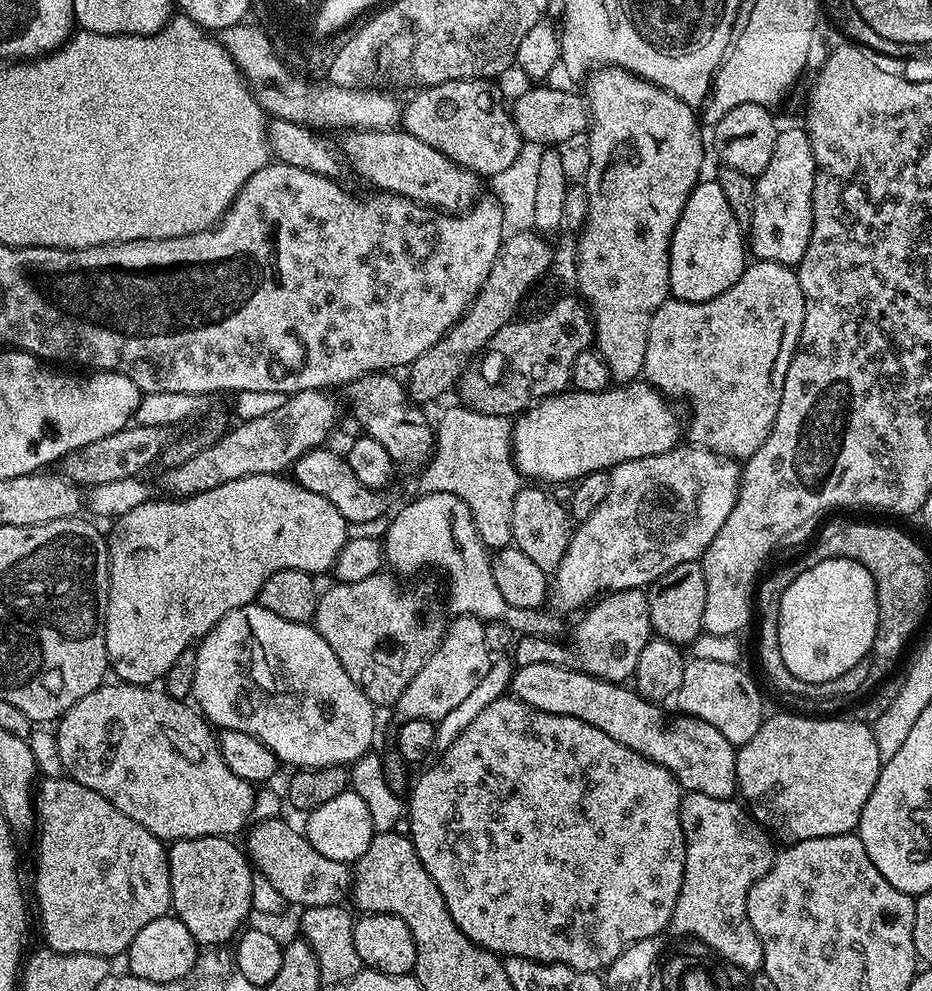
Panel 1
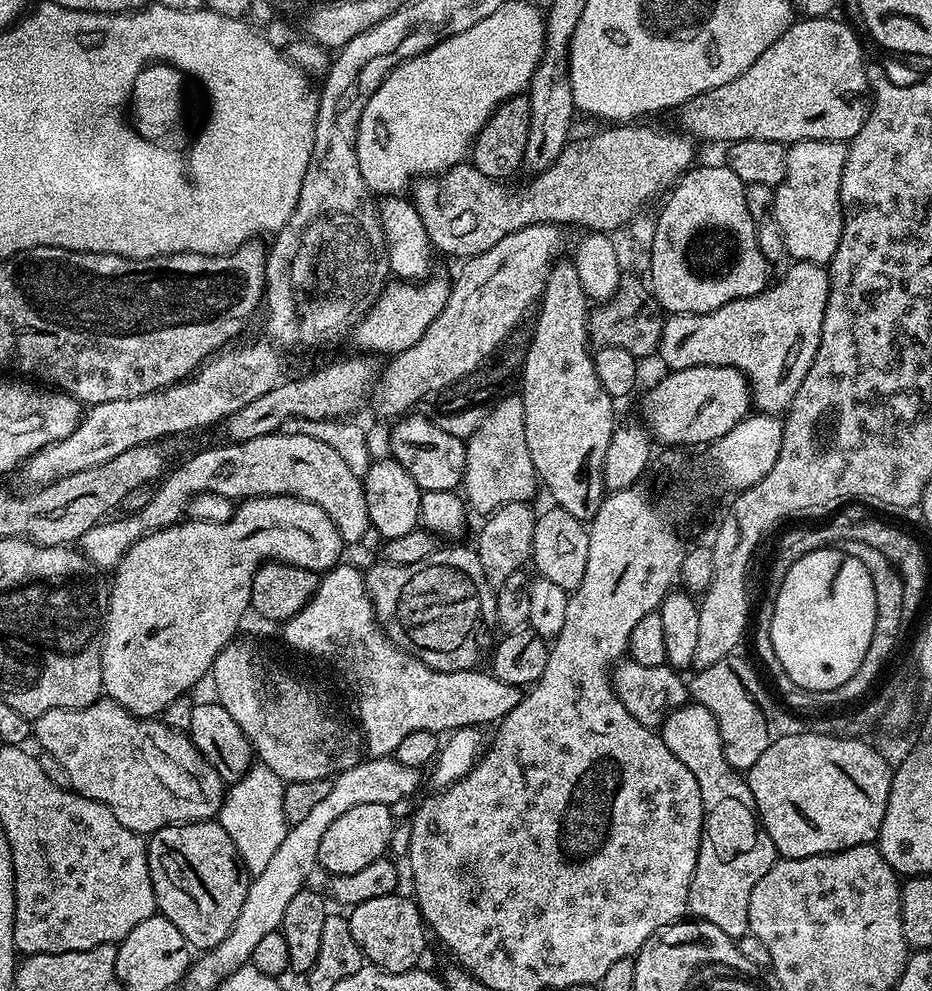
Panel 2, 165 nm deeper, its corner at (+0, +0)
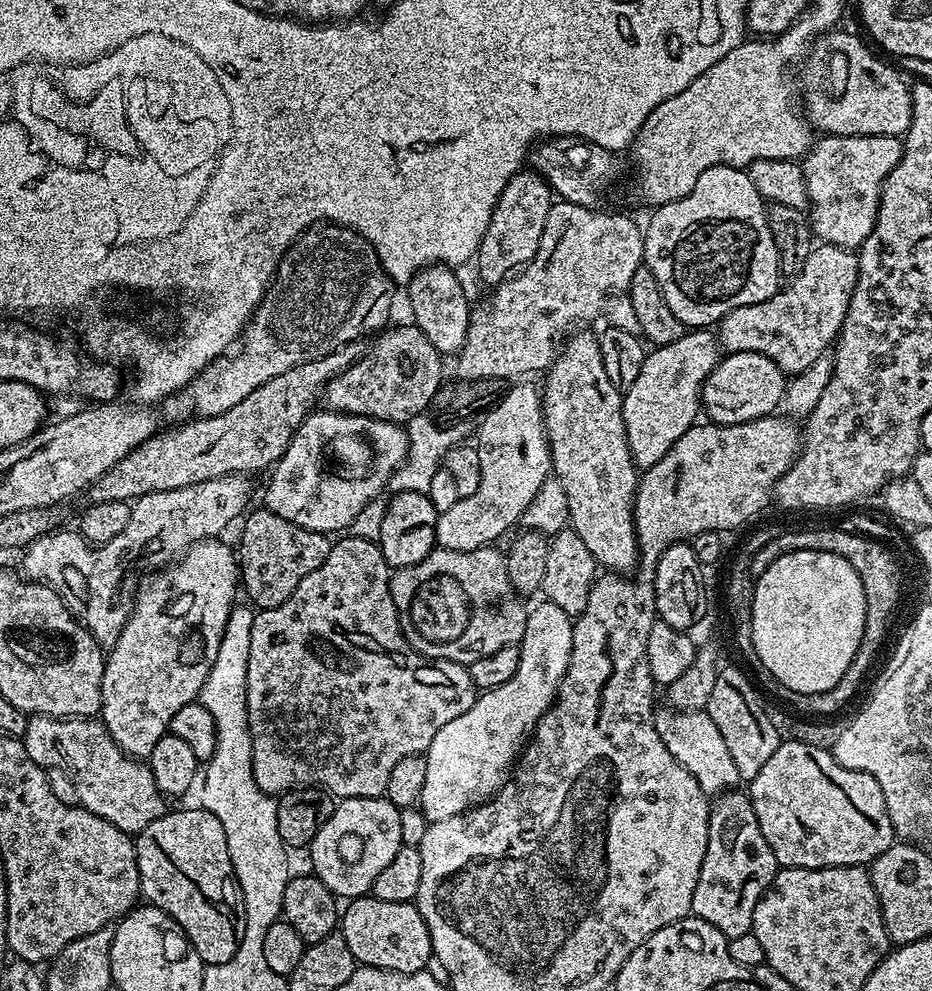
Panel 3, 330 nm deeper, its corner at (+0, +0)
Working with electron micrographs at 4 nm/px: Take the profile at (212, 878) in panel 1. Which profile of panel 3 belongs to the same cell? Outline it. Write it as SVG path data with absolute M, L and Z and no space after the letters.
M202 806L196 808L180 808L177 812L165 811L150 826L135 833L136 857L138 858L138 874L143 899L155 908L162 909L186 934L186 938L194 946L194 950L203 958L205 965L230 962L234 958L234 950L238 950L238 942L242 942L242 934L246 926L246 910L242 890L236 881L234 866L230 862L230 850L226 846L226 830L222 830L222 822L214 818Z

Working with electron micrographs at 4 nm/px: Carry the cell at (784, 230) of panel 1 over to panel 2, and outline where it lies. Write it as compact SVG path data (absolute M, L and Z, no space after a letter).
M803 140L791 145L787 153L786 178L774 190L772 214L782 230L788 256L793 261L827 265L838 250L838 242L842 238L844 215L840 205L840 187L842 170L848 161L848 144L839 140Z

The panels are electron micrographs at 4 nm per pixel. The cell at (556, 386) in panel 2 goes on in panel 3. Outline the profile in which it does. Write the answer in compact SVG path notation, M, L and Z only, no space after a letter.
M576 330L565 339L561 349L556 353L556 359L543 373L542 379L542 407L544 409L544 433L548 436L548 449L552 455L552 472L555 479L559 480L562 489L566 492L566 499L569 502L569 518L568 524L571 531L578 534L578 538L582 538L582 543L590 550L590 554L594 554L597 565L601 569L607 570L612 574L628 574L637 567L640 558L640 547L636 545L636 523L632 517L632 504L636 501L636 485L638 483L638 469L636 463L632 461L630 454L630 446L626 438L626 426L624 425L624 397L621 389L614 386L614 382L610 382L609 376L606 374L606 366L602 366L602 350L597 333L592 330Z

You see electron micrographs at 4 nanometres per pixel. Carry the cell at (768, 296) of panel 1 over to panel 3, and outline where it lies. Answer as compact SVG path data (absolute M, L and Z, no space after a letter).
M817 243L800 271L779 292L766 298L766 302L738 306L738 310L730 310L730 314L721 318L718 325L721 349L725 353L762 354L773 360L785 374L795 374L814 366L840 335L859 273L860 258L853 249Z

